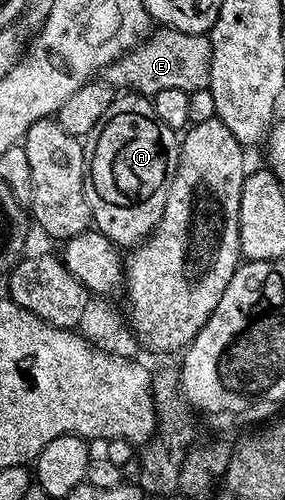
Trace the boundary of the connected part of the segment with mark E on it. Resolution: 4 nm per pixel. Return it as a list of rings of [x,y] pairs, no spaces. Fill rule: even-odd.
[[[160,27],[140,45],[112,61],[102,71],[103,80],[114,89],[129,91],[141,96],[153,97],[158,91],[194,90],[207,88],[212,58],[211,38],[207,34],[179,32],[176,29]]]

